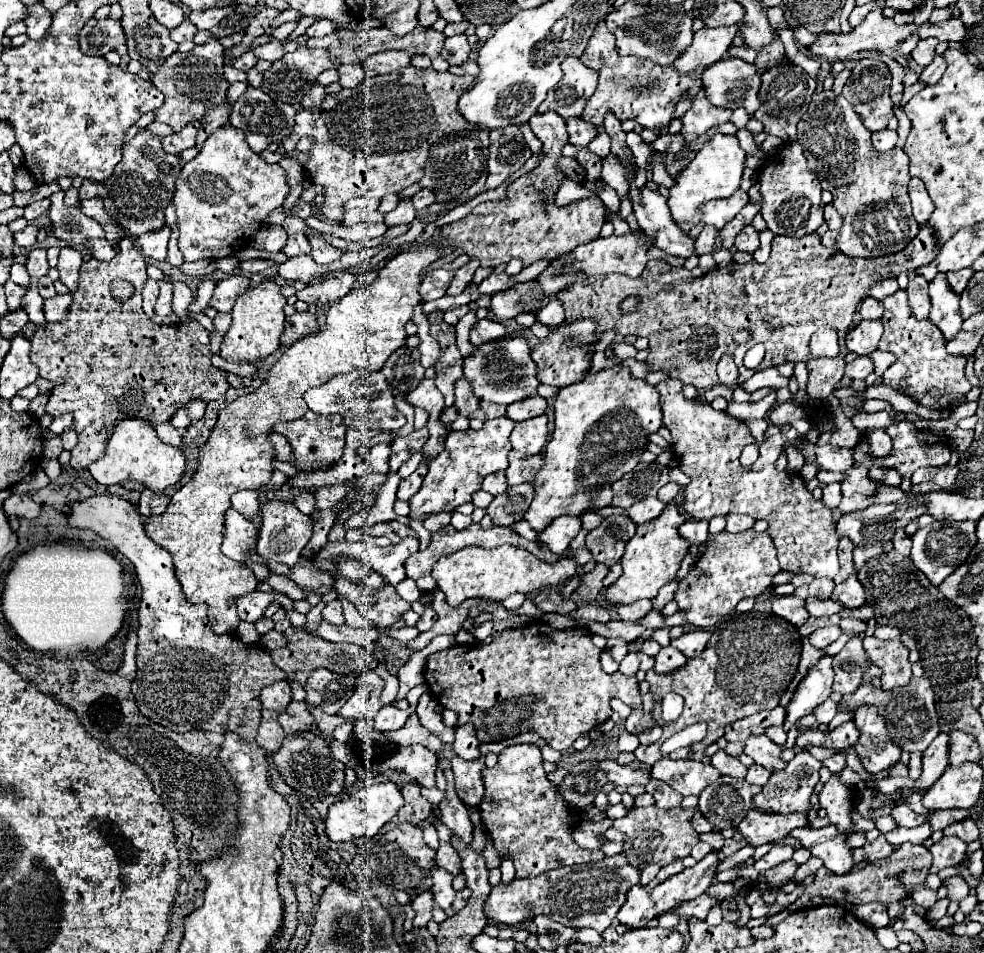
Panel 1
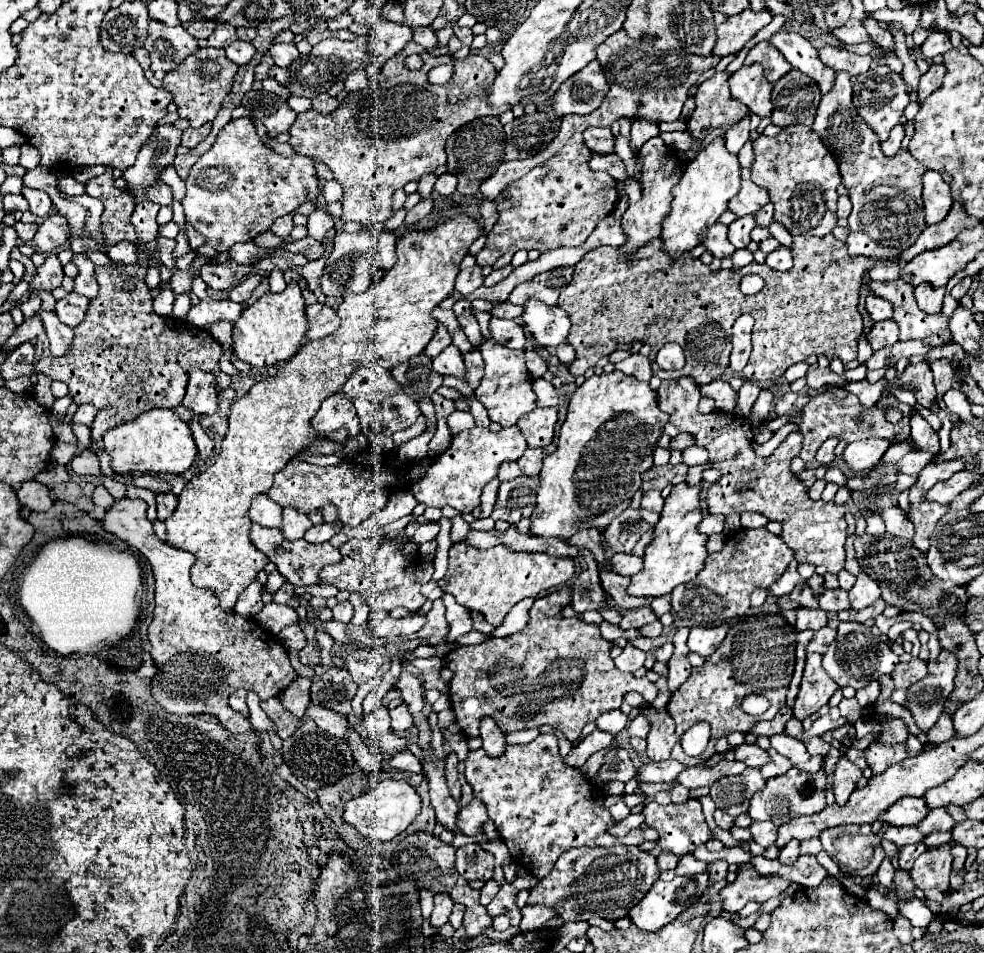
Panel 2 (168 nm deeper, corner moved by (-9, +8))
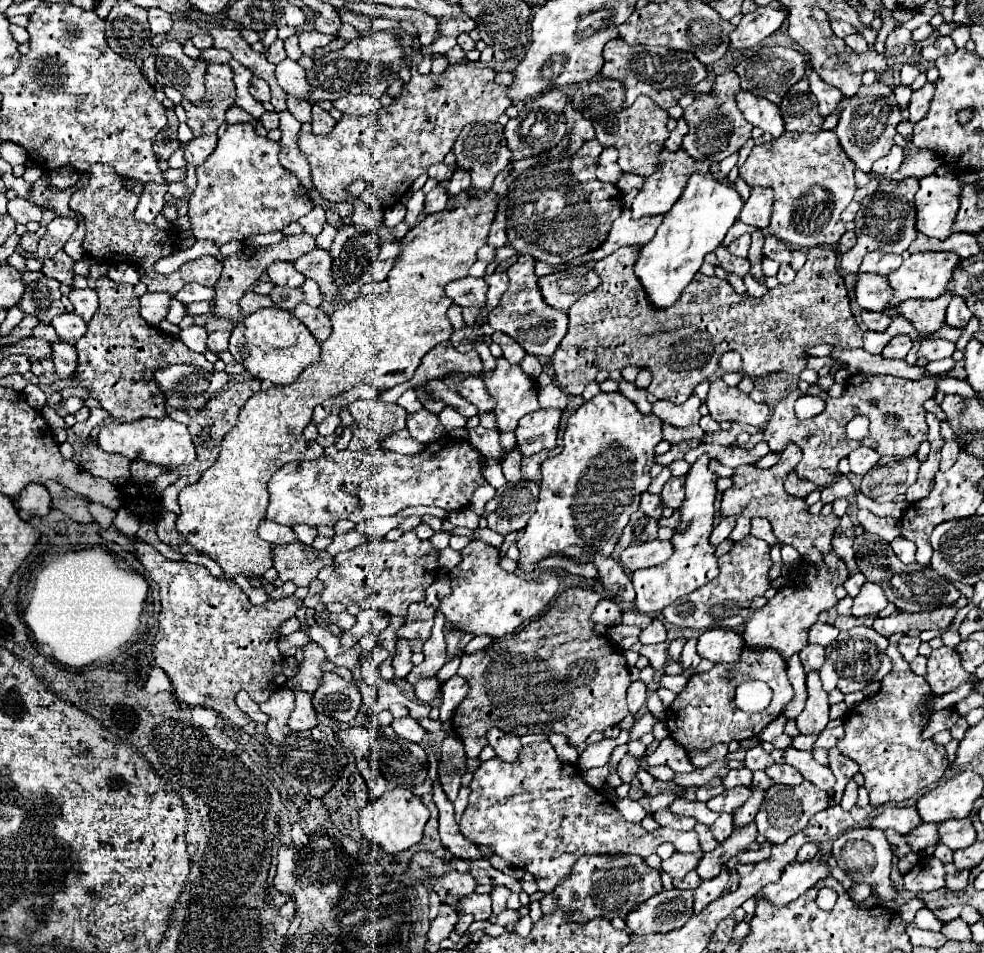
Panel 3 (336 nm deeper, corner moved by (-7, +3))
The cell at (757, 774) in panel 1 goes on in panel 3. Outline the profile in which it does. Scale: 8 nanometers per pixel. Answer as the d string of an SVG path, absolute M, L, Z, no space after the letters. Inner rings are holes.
M775 763L775 765L767 767L765 773L767 773L767 777L773 779L775 783L783 783L783 785L797 785L799 781L803 781L801 773L799 773L795 767L787 765L787 763L781 763L781 765Z

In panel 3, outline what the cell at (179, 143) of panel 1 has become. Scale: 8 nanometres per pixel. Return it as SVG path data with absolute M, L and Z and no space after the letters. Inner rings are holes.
M215 133L203 135L203 137L195 137L195 139L187 141L187 143L183 145L185 161L197 167L199 163L203 163L203 161L211 155L211 151L215 149L215 145L217 145L217 135L215 135Z

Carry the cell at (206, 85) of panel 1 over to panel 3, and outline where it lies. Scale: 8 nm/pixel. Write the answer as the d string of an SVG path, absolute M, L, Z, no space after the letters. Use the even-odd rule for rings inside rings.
M209 63L205 71L205 97L193 105L183 97L181 105L187 111L187 125L195 137L215 133L225 121L225 111L235 103L233 69L229 65Z

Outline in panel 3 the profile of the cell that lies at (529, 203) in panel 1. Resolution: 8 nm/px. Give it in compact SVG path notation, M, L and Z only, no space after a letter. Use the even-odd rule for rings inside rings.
M593 139L567 159L557 159L543 169L541 167L527 169L509 185L509 191L507 191L507 199L509 199L507 245L509 247L513 247L517 253L529 253L543 263L561 265L579 255L585 255L587 251L593 251L595 247L599 247L599 243L603 243L611 223L623 211L623 193L611 183L603 183L595 177L595 163L601 151L603 147L599 145L597 139Z

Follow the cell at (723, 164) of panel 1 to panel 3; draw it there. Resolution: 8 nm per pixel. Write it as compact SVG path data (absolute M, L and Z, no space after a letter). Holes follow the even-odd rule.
M693 173L683 189L679 201L663 215L663 223L657 235L641 247L635 263L635 275L639 275L643 289L657 307L669 307L679 299L681 291L691 283L693 275L703 265L703 257L723 241L729 227L737 221L743 209L741 195L729 185L713 177L713 173Z

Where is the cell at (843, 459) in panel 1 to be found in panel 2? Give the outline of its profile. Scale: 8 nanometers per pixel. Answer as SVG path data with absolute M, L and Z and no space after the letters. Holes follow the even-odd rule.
M867 438L867 440L857 440L857 442L851 442L847 448L845 448L845 454L843 454L843 460L845 464L855 470L855 472L861 472L861 470L871 470L885 454L885 450L891 446L889 440L883 440L883 438Z

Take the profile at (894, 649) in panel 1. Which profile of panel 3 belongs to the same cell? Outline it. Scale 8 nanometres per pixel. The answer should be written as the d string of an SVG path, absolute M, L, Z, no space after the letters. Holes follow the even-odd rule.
M887 649L887 653L891 651L893 655L889 657L895 663L893 671L885 675L879 693L861 703L863 717L859 717L859 705L849 711L843 723L845 737L837 743L837 749L843 755L859 763L871 805L905 801L929 789L931 783L943 777L949 763L945 747L935 745L931 739L921 739L923 725L931 715L923 705L929 699L929 683L925 677L915 675L909 663L895 649Z

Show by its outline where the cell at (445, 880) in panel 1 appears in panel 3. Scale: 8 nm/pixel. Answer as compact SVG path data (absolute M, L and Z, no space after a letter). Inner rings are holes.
M479 893L465 895L457 903L457 907L459 907L457 909L459 913L471 913L475 921L487 921L491 917L491 897L489 895L479 895Z

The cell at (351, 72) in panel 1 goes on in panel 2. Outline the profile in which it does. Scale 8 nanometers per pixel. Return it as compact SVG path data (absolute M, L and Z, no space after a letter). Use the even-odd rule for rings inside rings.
M357 70L357 72L353 72L353 74L345 80L345 90L347 90L347 92L357 92L357 90L363 90L365 86L367 86L365 70Z

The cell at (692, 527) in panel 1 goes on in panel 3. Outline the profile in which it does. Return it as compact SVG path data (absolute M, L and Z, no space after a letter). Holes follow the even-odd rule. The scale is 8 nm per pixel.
M723 519L719 525L713 527L713 531L709 535L709 543L711 545L719 545L721 541L725 541L729 537L733 527L735 527L735 519Z

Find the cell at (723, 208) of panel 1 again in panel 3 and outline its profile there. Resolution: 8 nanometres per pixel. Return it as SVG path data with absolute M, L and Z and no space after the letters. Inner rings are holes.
M753 187L745 207L739 213L739 221L765 229L771 217L771 203L773 203L773 191L769 187Z

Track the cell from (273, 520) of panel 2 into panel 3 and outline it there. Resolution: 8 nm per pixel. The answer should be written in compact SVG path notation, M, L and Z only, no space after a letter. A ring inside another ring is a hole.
M263 519L263 523L259 523L259 529L257 529L259 537L263 541L269 541L273 545L283 545L283 543L293 543L297 537L295 533L291 531L291 527L287 525L281 525L281 523L275 523L275 521L269 521L269 519Z

